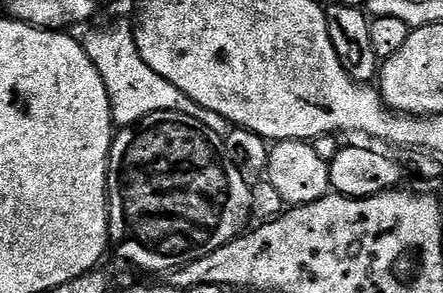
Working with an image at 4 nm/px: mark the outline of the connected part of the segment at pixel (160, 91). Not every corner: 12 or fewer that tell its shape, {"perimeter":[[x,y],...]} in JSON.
{"perimeter":[[118,26],[84,45],[104,80],[115,127],[153,114],[232,130],[216,112],[148,68],[134,31]]}

